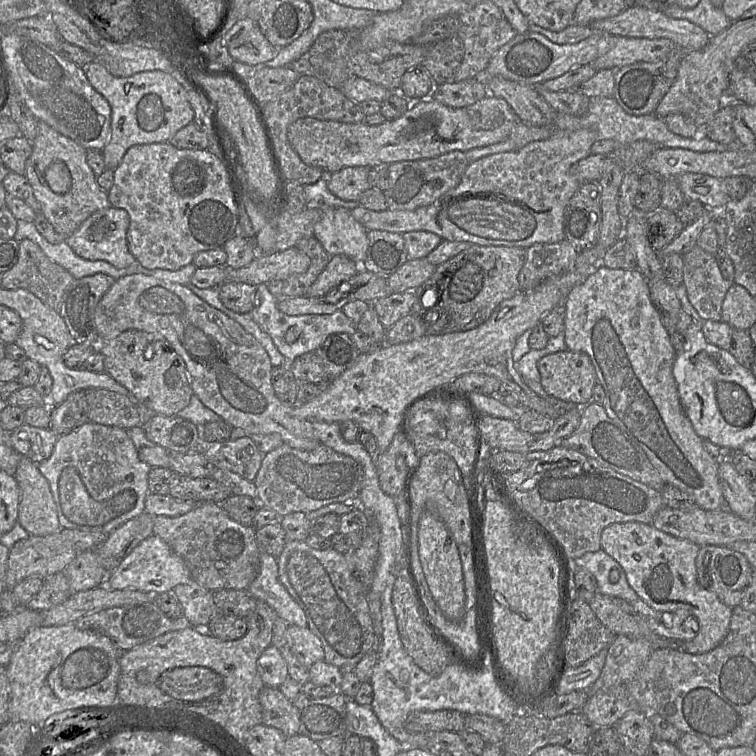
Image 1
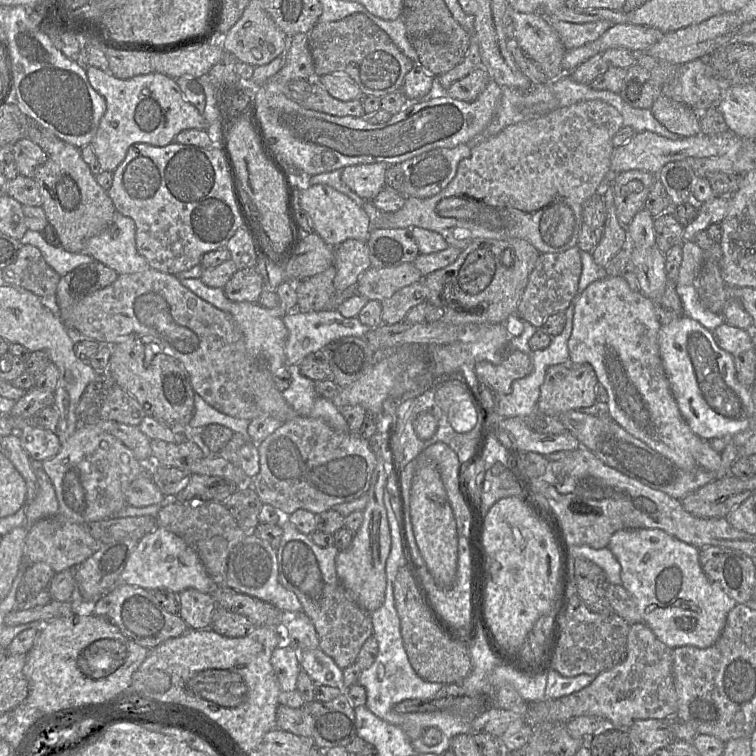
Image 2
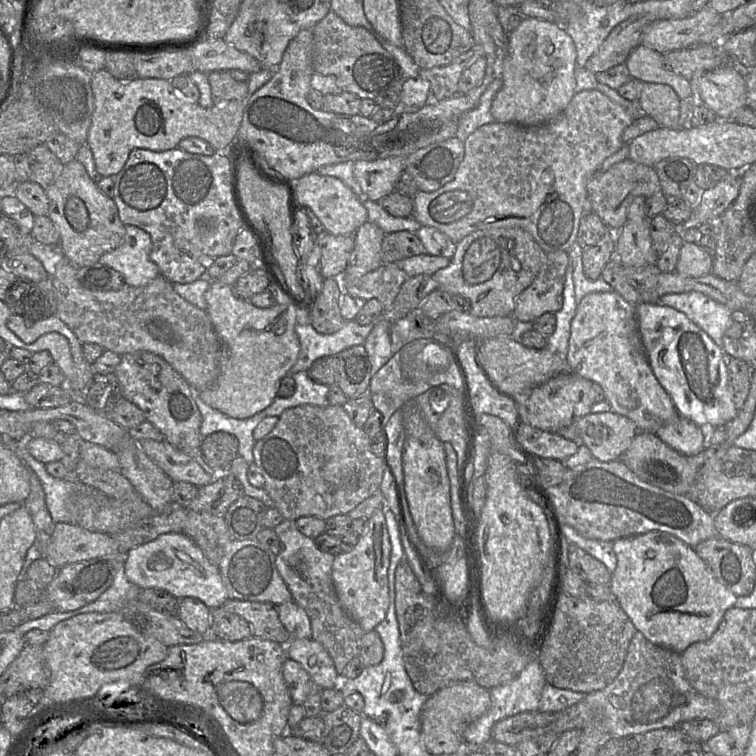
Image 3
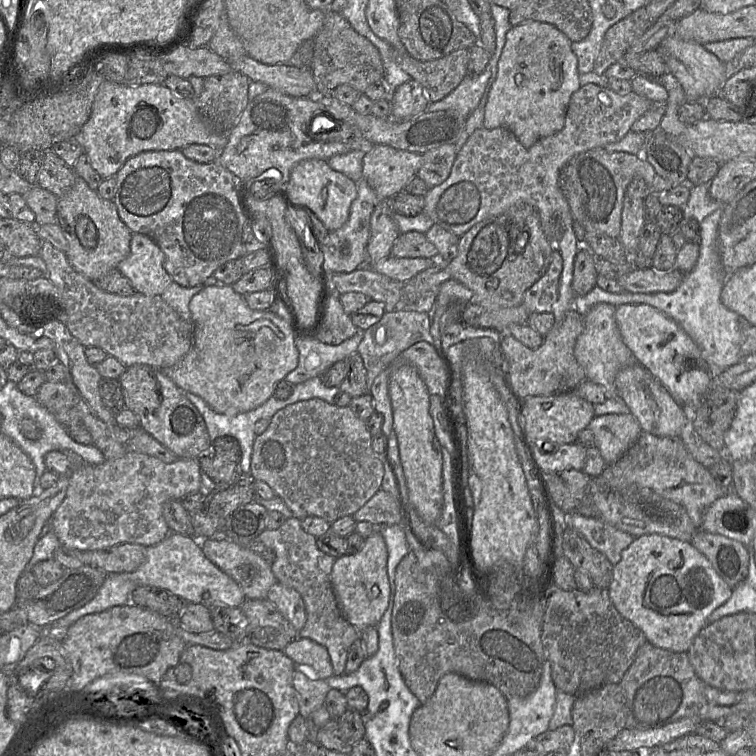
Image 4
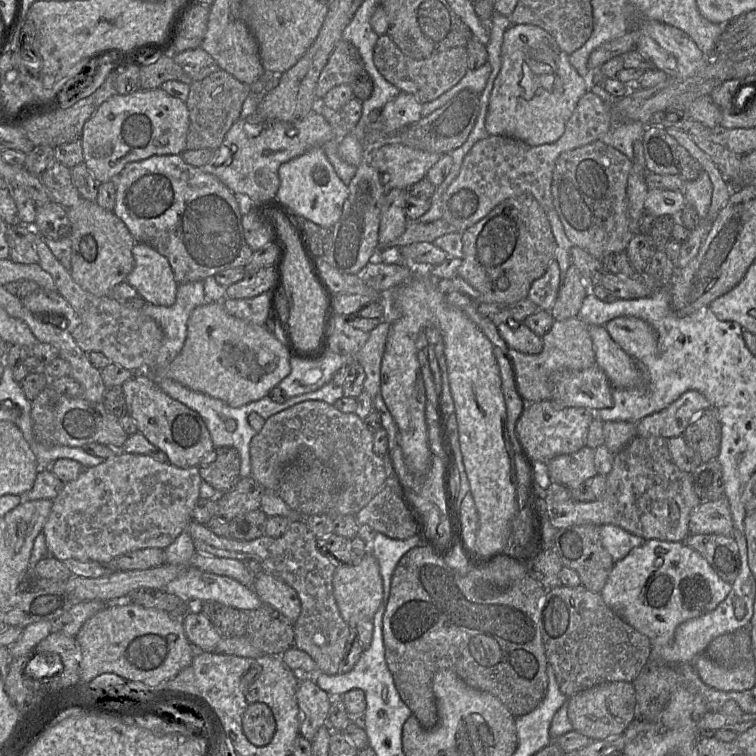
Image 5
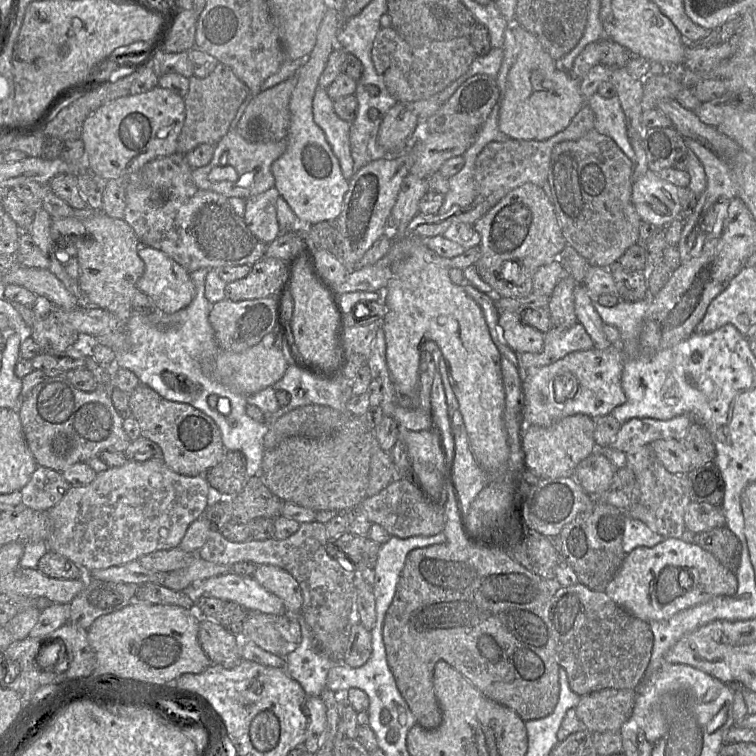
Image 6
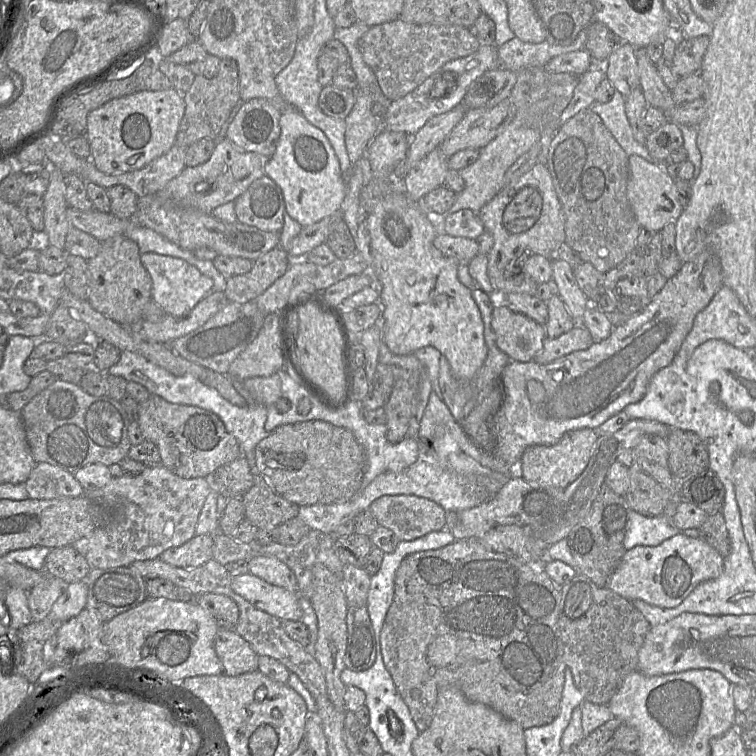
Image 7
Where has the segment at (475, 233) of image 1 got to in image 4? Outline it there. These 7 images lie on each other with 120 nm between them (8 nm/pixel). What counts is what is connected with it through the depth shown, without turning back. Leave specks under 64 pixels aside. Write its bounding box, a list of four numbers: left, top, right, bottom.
[422,83,651,244]

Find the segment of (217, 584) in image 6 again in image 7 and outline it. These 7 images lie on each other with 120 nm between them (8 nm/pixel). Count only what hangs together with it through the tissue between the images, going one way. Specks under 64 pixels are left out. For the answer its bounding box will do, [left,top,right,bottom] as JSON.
[231,573,301,621]

